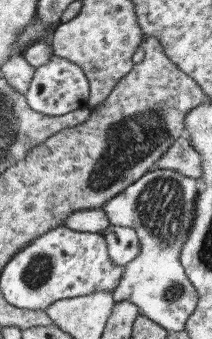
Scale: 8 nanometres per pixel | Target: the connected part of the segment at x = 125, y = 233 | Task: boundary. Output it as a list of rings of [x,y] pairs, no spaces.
[[[109,224],[101,233],[113,264],[124,266],[140,252],[140,243],[131,227]]]

